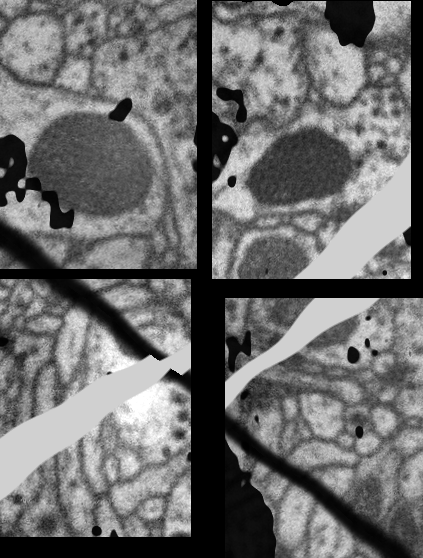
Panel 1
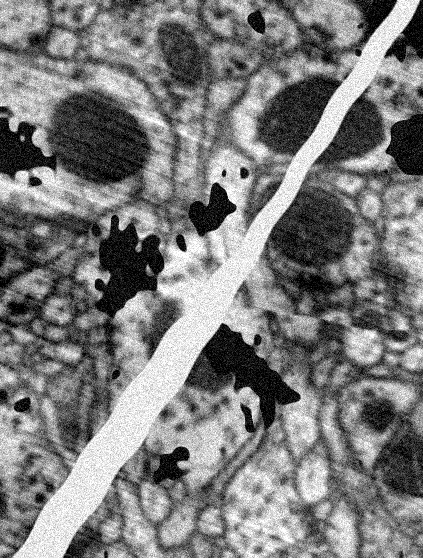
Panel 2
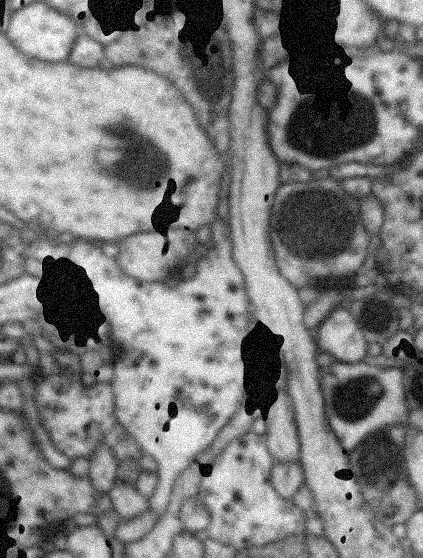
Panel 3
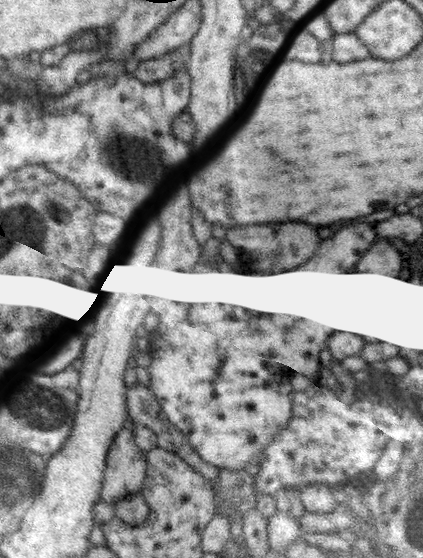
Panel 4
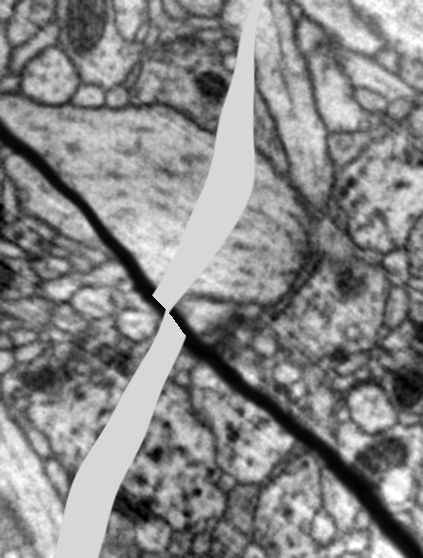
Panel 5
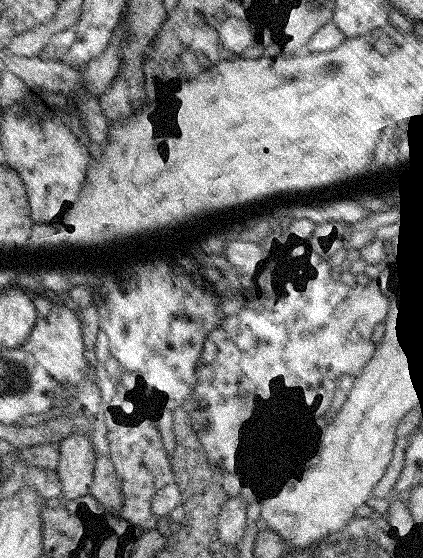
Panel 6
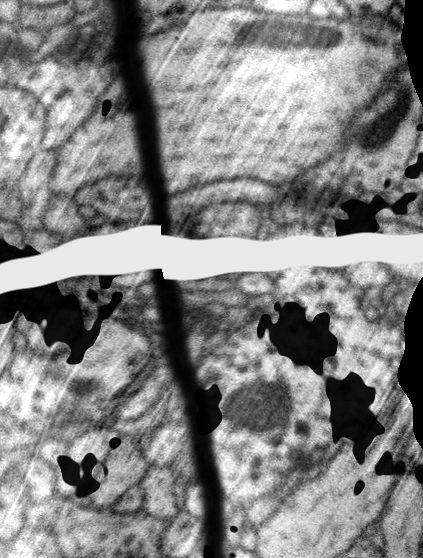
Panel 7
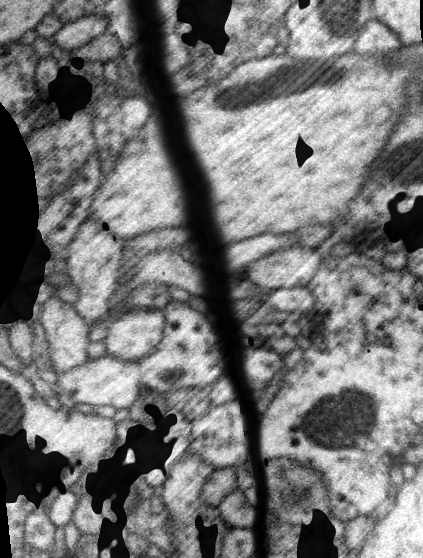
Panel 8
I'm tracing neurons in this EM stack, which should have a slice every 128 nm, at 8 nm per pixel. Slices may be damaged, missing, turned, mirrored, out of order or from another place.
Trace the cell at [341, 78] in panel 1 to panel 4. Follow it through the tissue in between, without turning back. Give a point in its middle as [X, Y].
[140, 17]

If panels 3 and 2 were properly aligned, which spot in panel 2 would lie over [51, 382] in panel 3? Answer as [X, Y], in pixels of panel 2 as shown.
[54, 378]

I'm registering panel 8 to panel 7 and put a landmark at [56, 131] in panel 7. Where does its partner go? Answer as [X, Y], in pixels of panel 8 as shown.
[112, 164]

